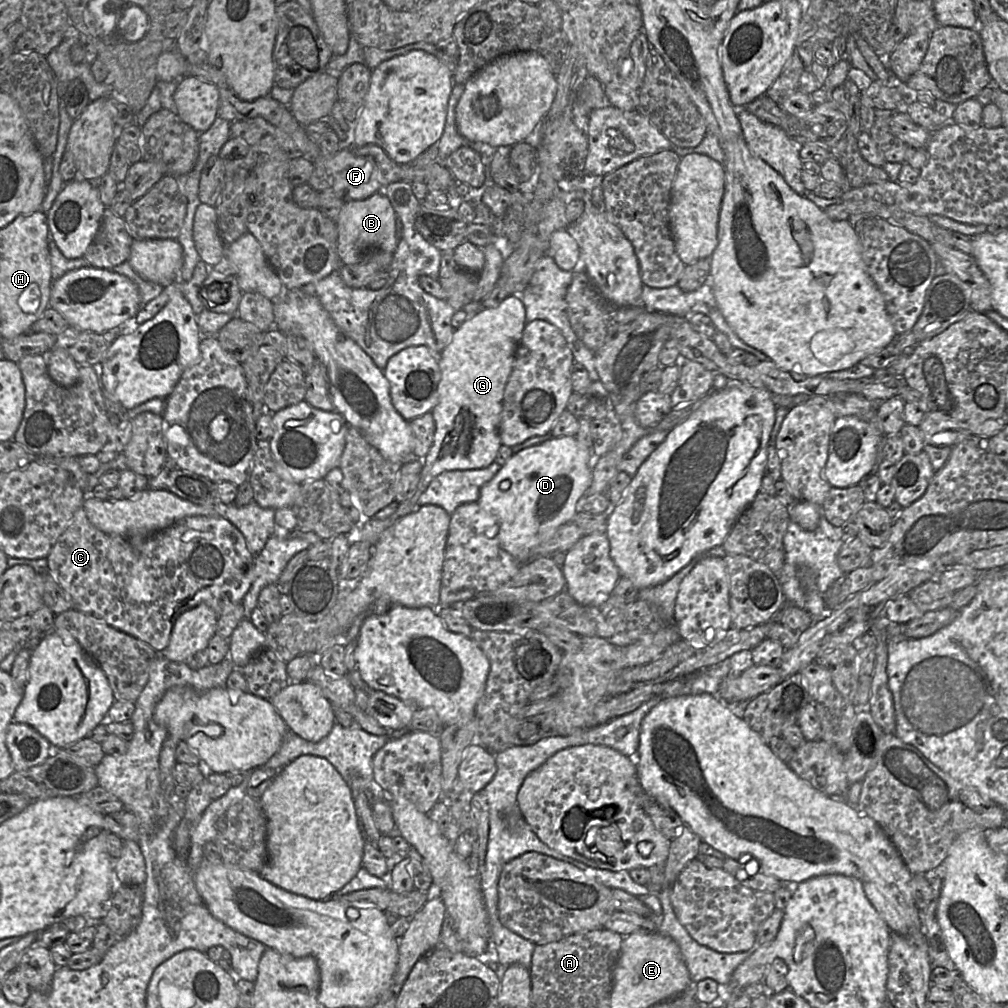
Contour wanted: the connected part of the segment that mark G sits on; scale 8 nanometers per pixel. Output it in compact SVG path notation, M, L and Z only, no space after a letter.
M510 294L495 308L481 308L454 330L448 345L439 356L440 381L437 387L438 399L431 413L435 421L435 434L431 448L422 460L423 467L414 494L399 503L394 513L384 519L369 519L360 529L357 538L374 546L383 531L400 518L417 510L418 499L432 479L444 471L469 470L488 467L494 462L500 446L500 415L506 383L512 371L515 353L526 325L525 306L520 295Z

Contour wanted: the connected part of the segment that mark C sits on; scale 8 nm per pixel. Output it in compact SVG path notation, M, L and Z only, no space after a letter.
M81 507L51 548L47 561L52 576L73 598L73 608L102 618L160 652L169 644L175 621L182 612L205 603L222 616L242 602L253 582L255 556L248 549L243 534L222 515L189 516L151 535L141 544L129 544L121 536L109 535L96 528Z

